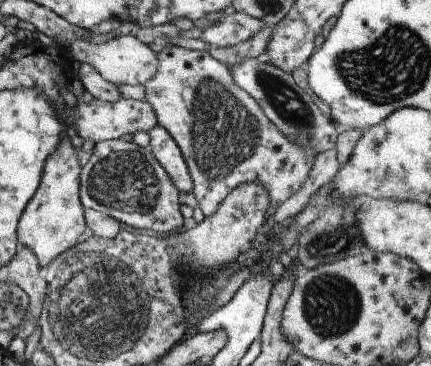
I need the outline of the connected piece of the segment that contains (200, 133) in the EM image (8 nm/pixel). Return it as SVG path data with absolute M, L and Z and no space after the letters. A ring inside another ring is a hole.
M166 46L158 56L158 70L146 82L145 101L150 104L160 124L172 136L180 148L190 178L192 194L198 201L204 217L212 217L228 194L246 183L258 183L268 192L270 205L280 206L296 192L300 191L317 157L312 150L304 150L290 142L278 128L264 115L258 101L254 100L232 80L230 69L209 54L208 51L187 50L178 46Z

